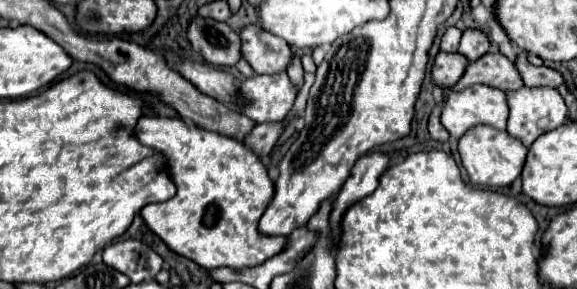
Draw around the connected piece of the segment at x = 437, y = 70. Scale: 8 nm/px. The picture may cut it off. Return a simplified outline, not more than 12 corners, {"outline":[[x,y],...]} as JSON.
{"outline":[[440,51],[432,67],[436,85],[454,85],[468,59]]}

